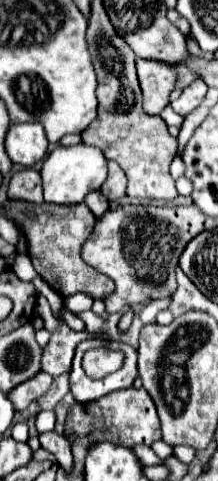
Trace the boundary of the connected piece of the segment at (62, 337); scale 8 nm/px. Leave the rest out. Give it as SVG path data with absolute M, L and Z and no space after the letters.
M37 296L35 310L43 318L44 326L50 326L50 343L42 351L42 369L52 377L70 371L76 345L93 336L85 331L72 331L64 321L56 319L44 296Z

